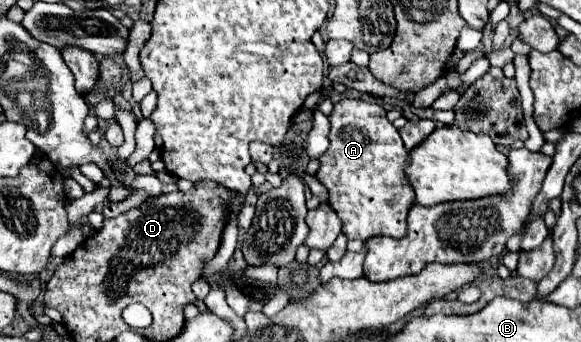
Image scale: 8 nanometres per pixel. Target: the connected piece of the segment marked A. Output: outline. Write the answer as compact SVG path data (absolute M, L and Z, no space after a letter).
M342 99L334 103L328 119L330 145L320 157L316 177L328 189L328 203L342 219L342 233L360 241L372 235L404 237L406 213L414 203L414 191L402 173L408 165L408 151L396 127L386 119L384 107L380 103Z

